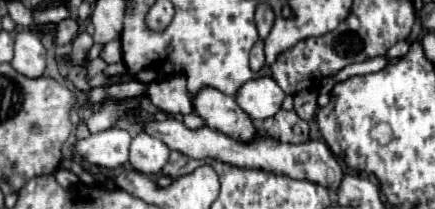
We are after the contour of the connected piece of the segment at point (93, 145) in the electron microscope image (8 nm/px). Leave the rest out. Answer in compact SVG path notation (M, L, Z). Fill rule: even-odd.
M109 128L75 142L75 152L89 164L113 170L129 160L131 136L127 130Z

